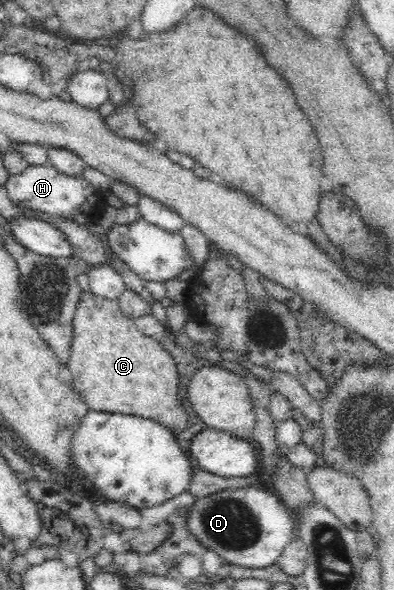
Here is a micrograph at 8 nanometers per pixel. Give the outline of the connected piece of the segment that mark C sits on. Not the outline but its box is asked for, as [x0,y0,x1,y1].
[66,292,188,434]

